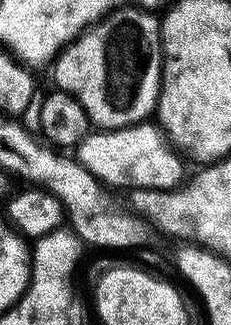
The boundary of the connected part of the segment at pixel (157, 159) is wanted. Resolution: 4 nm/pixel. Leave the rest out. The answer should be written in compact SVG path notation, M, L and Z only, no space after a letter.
M141 123L127 125L124 129L100 129L89 132L88 136L75 146L74 157L105 186L117 185L120 189L126 188L125 190L131 187L172 191L184 177L184 165L172 148L173 142L159 124Z

